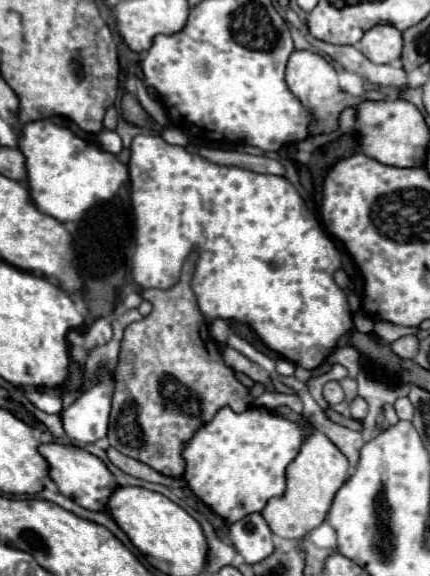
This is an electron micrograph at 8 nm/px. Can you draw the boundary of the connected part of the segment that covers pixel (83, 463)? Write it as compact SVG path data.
M50 442L50 444L40 444L38 452L44 456L44 460L48 462L48 476L50 480L58 486L58 492L72 498L74 502L78 502L82 508L88 510L104 510L108 496L116 490L116 480L110 474L110 470L106 468L106 464L92 456L90 452L74 446L74 444L58 444L58 442Z

